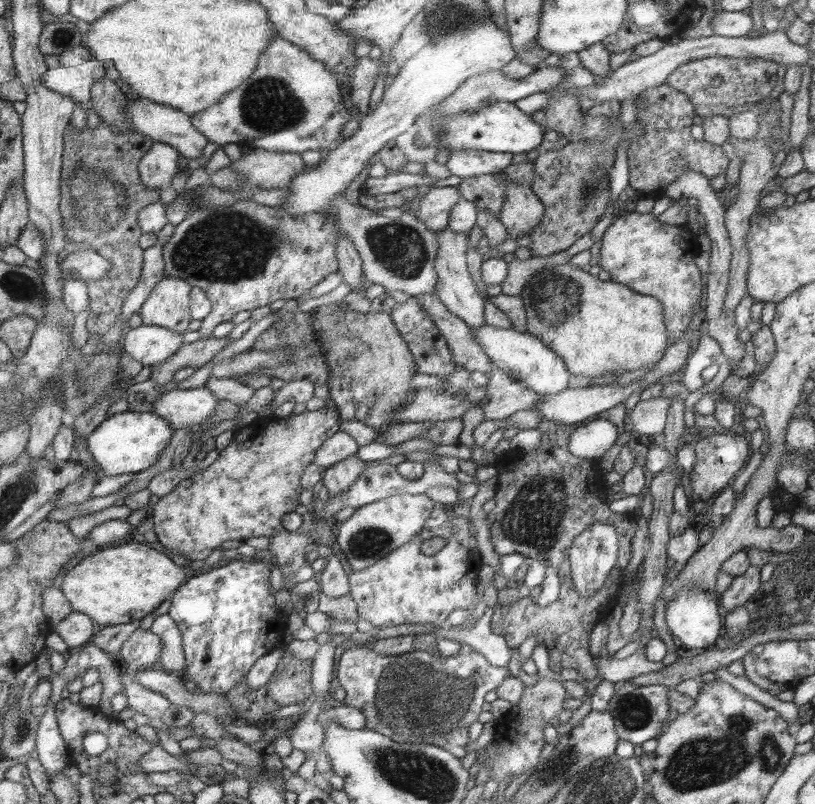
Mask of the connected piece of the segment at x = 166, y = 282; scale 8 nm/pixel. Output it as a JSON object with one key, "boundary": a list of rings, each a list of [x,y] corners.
{"boundary":[[[163,276],[139,310],[143,324],[162,326],[184,335],[193,320],[190,311],[192,300],[189,298],[191,292],[192,288],[186,280]]]}

